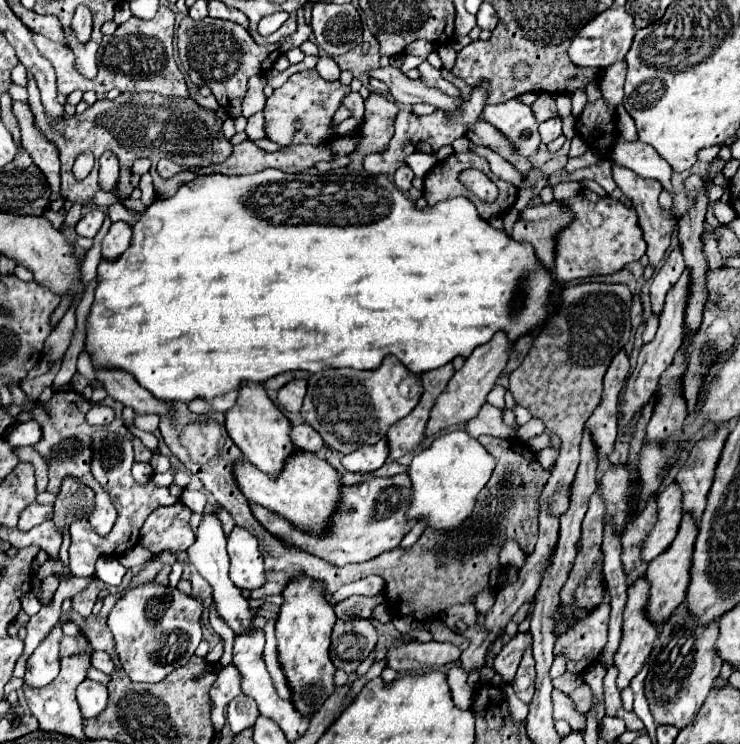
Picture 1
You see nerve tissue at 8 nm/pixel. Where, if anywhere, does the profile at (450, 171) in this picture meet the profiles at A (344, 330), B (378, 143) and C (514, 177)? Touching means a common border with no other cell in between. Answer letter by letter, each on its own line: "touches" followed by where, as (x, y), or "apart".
A: touches (448, 198)
B: apart
C: touches (486, 159)

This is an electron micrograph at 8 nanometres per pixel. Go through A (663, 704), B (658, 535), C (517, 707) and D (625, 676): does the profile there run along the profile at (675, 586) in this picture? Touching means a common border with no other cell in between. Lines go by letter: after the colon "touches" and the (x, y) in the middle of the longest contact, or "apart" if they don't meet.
A: touches (671, 615)
B: touches (670, 542)
C: apart
D: touches (644, 606)

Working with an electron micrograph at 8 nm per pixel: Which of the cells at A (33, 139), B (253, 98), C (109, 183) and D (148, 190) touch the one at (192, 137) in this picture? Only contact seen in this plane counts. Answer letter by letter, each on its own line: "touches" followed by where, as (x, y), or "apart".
A: touches (48, 141)
B: apart
C: touches (119, 167)
D: touches (152, 182)

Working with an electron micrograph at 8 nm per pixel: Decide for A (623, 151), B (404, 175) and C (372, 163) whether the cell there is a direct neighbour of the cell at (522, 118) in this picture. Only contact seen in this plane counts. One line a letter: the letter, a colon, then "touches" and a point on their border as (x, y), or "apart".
A: apart
B: apart
C: touches (480, 112)

